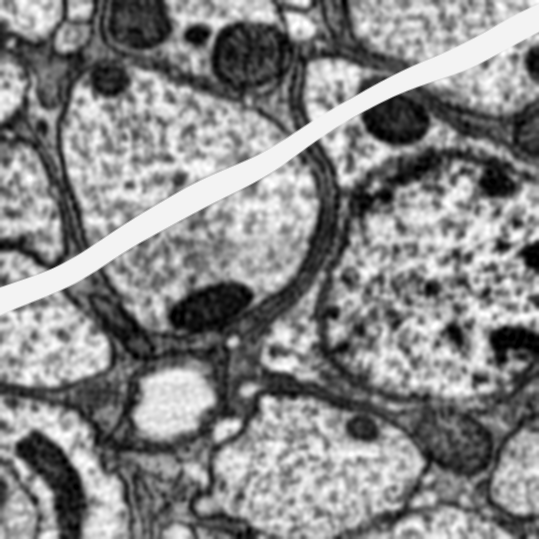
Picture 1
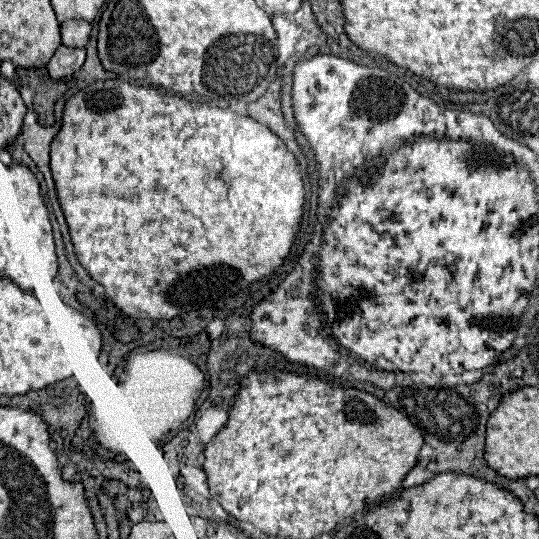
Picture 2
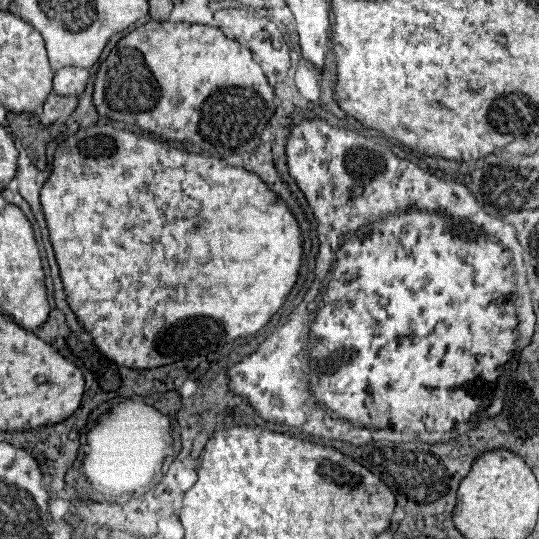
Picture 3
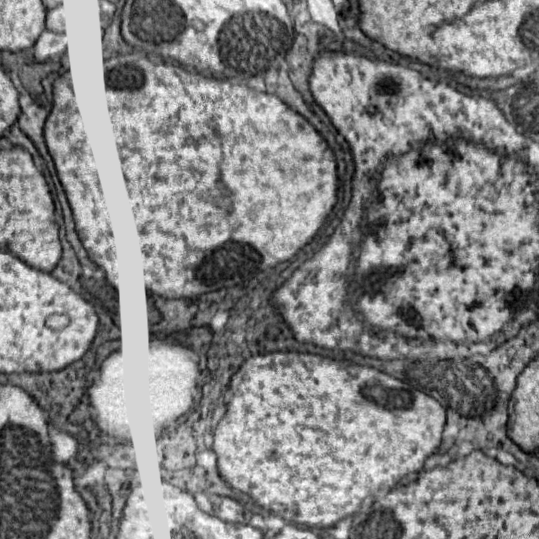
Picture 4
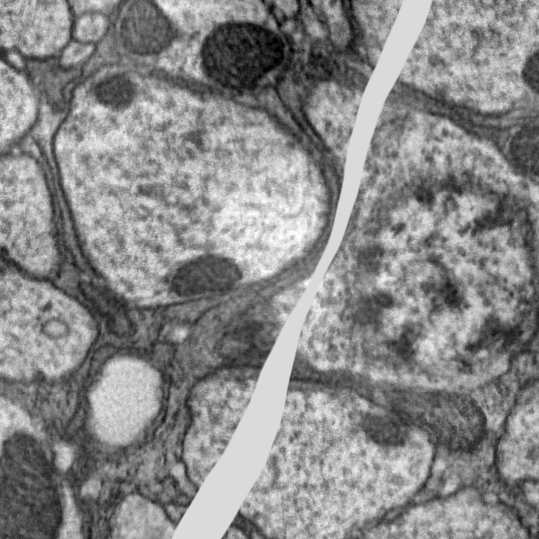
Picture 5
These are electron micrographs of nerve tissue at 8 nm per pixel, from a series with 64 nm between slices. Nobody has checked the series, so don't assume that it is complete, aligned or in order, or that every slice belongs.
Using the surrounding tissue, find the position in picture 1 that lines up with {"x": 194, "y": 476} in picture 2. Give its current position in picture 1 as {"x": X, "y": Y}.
{"x": 204, "y": 483}

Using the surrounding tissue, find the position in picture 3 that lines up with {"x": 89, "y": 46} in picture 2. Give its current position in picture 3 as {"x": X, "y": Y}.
{"x": 82, "y": 93}

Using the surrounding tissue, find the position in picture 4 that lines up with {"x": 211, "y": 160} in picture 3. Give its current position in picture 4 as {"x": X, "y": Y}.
{"x": 233, "y": 88}

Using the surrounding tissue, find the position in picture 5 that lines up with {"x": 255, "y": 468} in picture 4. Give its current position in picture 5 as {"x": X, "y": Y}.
{"x": 259, "y": 497}

